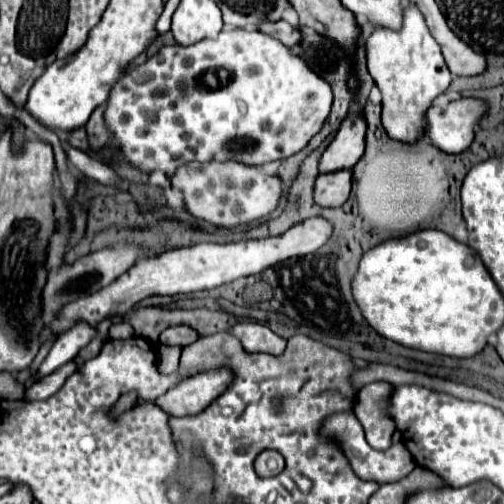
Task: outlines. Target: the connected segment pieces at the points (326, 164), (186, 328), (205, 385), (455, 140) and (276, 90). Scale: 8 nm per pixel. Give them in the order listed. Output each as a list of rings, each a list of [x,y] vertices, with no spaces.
[[[362,113],[344,119],[332,143],[324,149],[318,163],[318,171],[334,173],[340,169],[352,169],[364,153],[364,133],[366,121]]]
[[[170,325],[160,333],[160,343],[166,345],[182,345],[186,347],[188,343],[194,343],[198,339],[198,333],[190,325]]]
[[[218,367],[214,371],[202,371],[162,395],[156,403],[172,417],[194,415],[208,407],[216,397],[222,395],[224,389],[234,381],[234,371],[230,367]]]
[[[456,99],[448,107],[432,105],[426,111],[426,135],[444,153],[462,153],[474,139],[474,125],[486,113],[480,99]]]
[[[224,29],[220,31],[218,39],[202,39],[194,45],[164,45],[156,55],[148,57],[140,65],[132,65],[126,71],[122,71],[120,79],[110,87],[110,95],[106,99],[106,111],[104,111],[104,121],[106,129],[110,131],[110,153],[120,155],[120,159],[132,167],[138,167],[144,173],[152,173],[156,167],[160,167],[166,177],[172,177],[180,165],[188,165],[192,161],[198,163],[208,163],[212,159],[216,161],[238,161],[238,163],[248,163],[248,165],[260,165],[260,163],[270,163],[270,161],[280,161],[286,159],[294,153],[298,153],[324,125],[332,105],[332,89],[330,85],[318,77],[298,55],[292,55],[288,47],[284,47],[278,39],[264,35],[260,31],[246,31],[246,29]]]

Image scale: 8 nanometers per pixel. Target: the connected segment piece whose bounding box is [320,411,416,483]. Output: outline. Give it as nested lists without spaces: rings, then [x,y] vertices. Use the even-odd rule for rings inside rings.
[[[342,411],[342,413],[332,413],[330,417],[322,419],[320,423],[320,435],[324,439],[334,441],[336,445],[340,445],[342,453],[346,455],[346,459],[350,461],[352,471],[360,477],[360,479],[368,479],[368,481],[376,481],[376,483],[392,483],[392,481],[400,481],[404,479],[414,467],[416,461],[412,459],[412,455],[406,451],[406,447],[402,443],[396,443],[396,447],[390,447],[388,451],[374,451],[364,437],[364,429],[362,423],[358,421],[358,417],[352,411]]]

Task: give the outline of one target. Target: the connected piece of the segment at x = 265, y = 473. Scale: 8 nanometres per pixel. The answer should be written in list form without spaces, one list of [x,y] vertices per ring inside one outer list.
[[[262,451],[258,457],[256,457],[256,473],[260,477],[272,477],[272,475],[278,475],[280,471],[284,469],[284,457],[278,453],[278,451]]]

